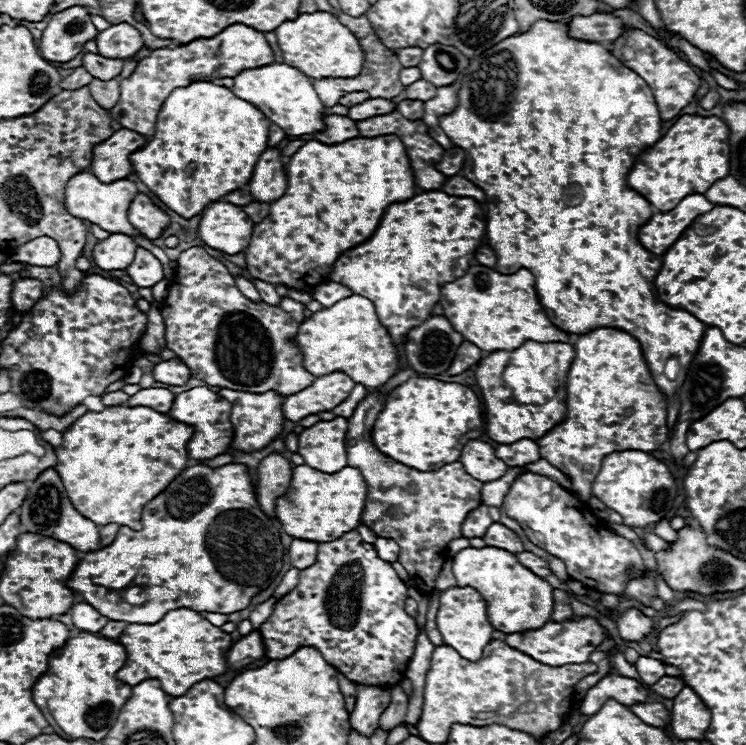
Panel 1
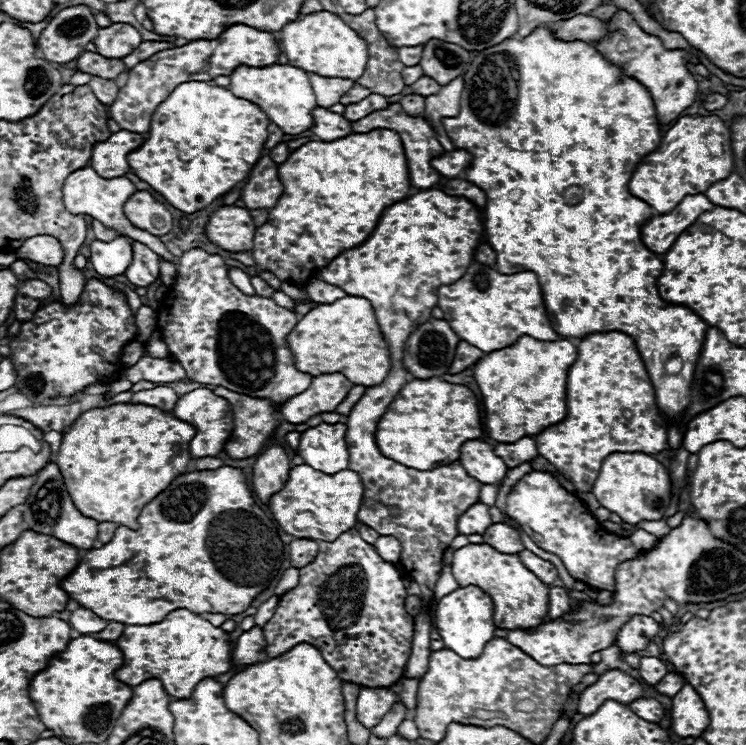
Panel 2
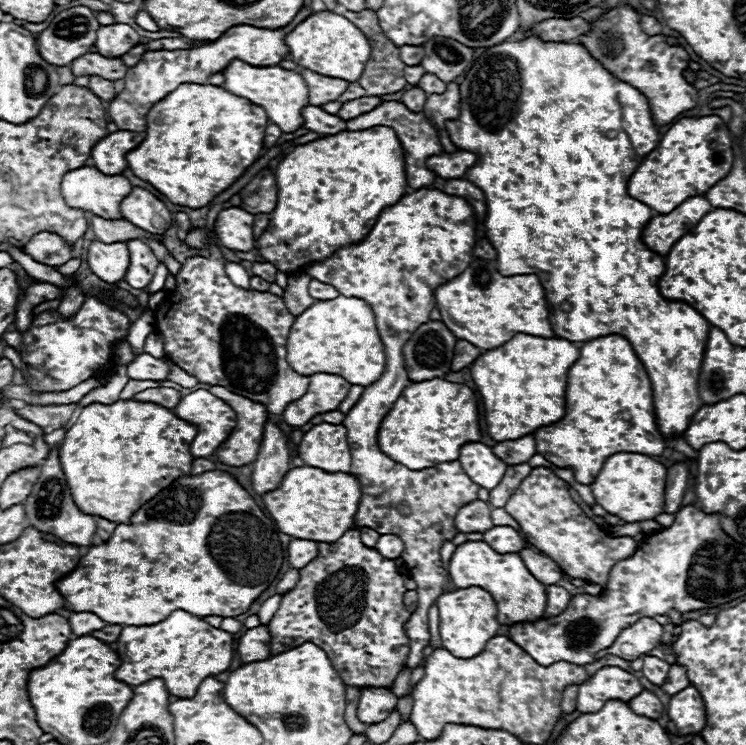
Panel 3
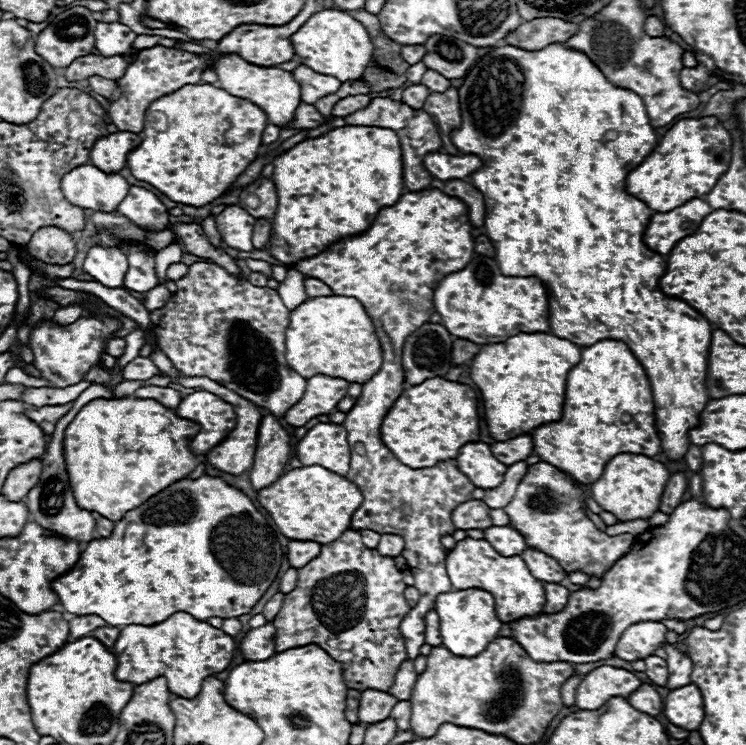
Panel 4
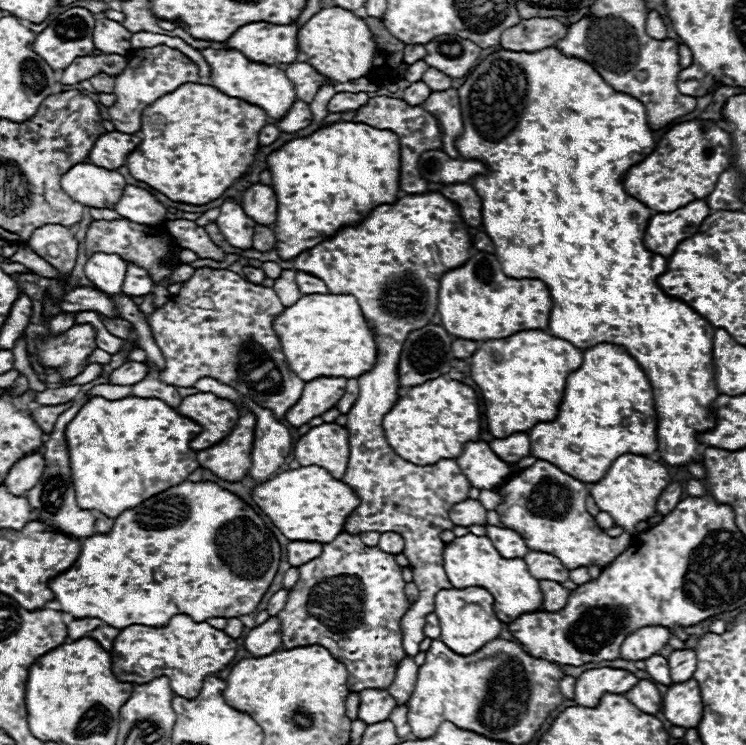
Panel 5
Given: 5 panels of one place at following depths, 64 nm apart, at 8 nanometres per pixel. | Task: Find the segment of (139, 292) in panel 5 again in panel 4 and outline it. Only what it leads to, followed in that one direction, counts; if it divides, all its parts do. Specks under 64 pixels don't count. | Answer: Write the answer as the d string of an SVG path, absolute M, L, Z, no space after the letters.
M132 246L128 252L128 272L124 288L134 292L148 292L158 284L154 272L154 252L146 246Z

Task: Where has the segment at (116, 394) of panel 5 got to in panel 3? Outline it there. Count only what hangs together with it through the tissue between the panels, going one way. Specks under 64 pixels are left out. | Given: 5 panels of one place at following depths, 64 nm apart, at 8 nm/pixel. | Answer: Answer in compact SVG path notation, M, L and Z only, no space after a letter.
M130 380L130 382L124 386L124 390L120 392L120 398L122 398L122 400L128 400L128 398L132 398L136 392L140 392L140 390L144 390L144 388L158 388L158 386L162 386L162 382L154 382L154 380L146 380L146 382Z

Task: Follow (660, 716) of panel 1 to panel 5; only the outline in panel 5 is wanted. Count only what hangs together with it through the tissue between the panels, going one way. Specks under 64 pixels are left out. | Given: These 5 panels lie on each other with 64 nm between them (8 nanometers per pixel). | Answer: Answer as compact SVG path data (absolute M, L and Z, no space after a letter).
M638 680L638 684L624 694L638 710L646 714L656 714L662 708L662 696L654 682L650 680Z

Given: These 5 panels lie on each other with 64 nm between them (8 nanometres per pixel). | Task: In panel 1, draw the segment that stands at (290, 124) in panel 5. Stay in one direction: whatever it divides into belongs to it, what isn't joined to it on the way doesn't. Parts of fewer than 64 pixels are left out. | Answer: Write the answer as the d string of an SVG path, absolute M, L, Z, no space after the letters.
M324 114L324 130L316 132L316 140L324 142L324 144L336 144L336 142L344 142L350 140L352 136L358 136L356 130L356 122L350 120L348 116L338 116L338 114Z

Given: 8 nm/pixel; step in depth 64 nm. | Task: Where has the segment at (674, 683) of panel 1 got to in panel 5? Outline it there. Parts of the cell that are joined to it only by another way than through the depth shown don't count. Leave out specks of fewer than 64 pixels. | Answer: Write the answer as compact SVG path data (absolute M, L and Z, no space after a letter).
M674 650L668 656L668 664L672 668L672 682L686 682L696 672L696 652L694 650Z

